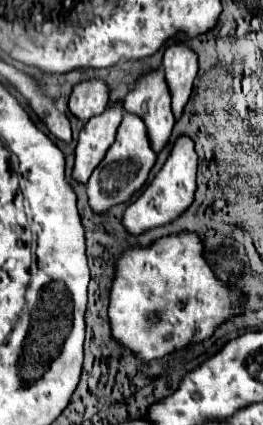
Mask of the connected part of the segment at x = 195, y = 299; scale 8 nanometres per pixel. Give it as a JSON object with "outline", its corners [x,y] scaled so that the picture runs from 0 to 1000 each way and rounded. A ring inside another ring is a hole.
{"outline":[[[673,546],[635,560],[605,560],[567,579],[483,579],[437,621],[437,654],[414,687],[422,791],[460,819],[498,824],[498,833],[513,833],[536,852],[620,842],[665,824],[719,819],[726,809],[764,809],[795,800],[810,781],[878,744],[916,739],[932,739],[932,682],[871,673],[871,664],[848,664],[817,645],[810,626],[772,598],[749,546]]]}

